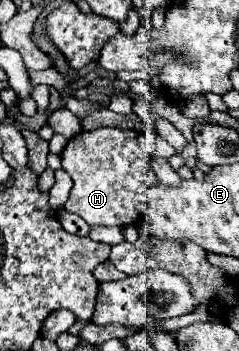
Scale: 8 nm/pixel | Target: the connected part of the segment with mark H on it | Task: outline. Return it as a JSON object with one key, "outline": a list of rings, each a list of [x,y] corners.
{"outline":[[[96,128],[80,132],[70,138],[62,152],[62,168],[70,174],[74,186],[64,210],[78,214],[90,226],[128,226],[136,224],[146,208],[146,190],[142,188],[142,176],[146,186],[156,182],[154,172],[138,154],[136,130],[122,128]]]}

